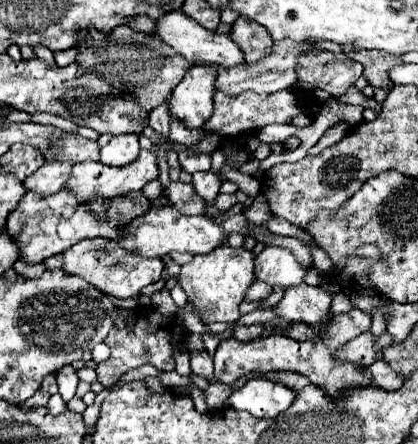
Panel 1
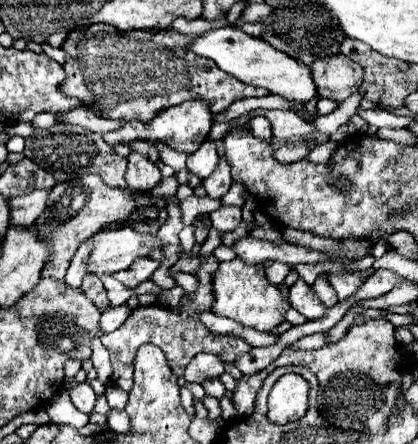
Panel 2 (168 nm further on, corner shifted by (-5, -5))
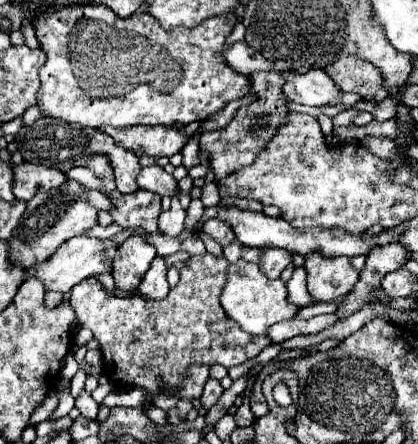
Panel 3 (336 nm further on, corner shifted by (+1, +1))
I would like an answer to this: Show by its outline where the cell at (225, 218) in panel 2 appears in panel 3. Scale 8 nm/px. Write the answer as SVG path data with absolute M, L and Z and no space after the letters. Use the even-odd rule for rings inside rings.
M210 218L204 228L202 228L204 234L208 234L210 238L214 238L220 246L228 246L234 242L234 234L232 230L228 230L228 226L224 226L224 222L216 222L216 218Z

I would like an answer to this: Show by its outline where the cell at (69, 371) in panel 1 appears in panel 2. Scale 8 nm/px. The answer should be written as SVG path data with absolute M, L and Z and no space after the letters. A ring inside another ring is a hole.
M86 382L84 384L76 384L70 390L70 398L72 398L72 404L84 414L90 414L92 408L94 408L94 402L96 402L96 394L90 388L90 384L86 384Z

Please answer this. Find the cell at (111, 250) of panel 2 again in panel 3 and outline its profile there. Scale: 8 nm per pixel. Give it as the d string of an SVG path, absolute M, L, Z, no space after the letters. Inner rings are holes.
M76 236L76 238L70 238L68 242L64 242L64 246L60 246L60 250L56 250L56 254L52 254L52 258L48 258L46 262L42 262L38 266L32 266L26 276L38 278L44 284L46 292L54 290L54 292L66 294L66 292L70 292L72 286L76 286L84 278L90 278L92 274L108 272L108 268L102 260L104 258L114 260L116 250L118 250L118 246L110 238L108 240L96 240L96 238L88 238L88 236Z

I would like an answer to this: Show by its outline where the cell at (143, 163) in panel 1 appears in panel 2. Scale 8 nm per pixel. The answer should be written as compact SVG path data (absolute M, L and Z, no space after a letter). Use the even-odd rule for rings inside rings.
M86 174L82 178L56 184L48 196L46 210L38 216L36 224L42 224L42 232L54 240L54 252L42 270L44 278L64 280L70 260L78 244L96 234L104 224L114 220L126 220L136 210L136 196L132 188L110 188L98 174Z

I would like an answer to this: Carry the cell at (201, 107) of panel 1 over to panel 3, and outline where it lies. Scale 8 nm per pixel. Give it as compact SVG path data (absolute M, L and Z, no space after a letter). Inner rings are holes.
M104 126L102 130L110 134L116 144L136 152L138 156L172 156L180 152L188 140L182 136L182 128L176 126L132 126L124 130Z

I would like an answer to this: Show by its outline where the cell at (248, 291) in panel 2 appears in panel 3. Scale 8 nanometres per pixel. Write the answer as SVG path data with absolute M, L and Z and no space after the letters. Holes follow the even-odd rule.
M240 260L240 264L230 266L228 282L224 286L220 302L222 302L222 308L226 310L226 314L234 322L238 322L238 326L244 332L248 332L252 336L266 334L272 324L282 322L282 320L290 320L300 312L298 306L288 302L288 290L282 280L264 278L264 274L260 274L260 268L252 262L246 262L246 260Z

